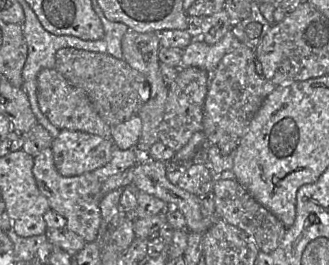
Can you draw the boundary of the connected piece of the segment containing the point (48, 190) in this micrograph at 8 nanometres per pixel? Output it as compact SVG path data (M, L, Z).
M51 148L42 150L34 157L33 175L40 192L47 198L50 209L67 220L66 228L84 238L86 242L95 242L102 224L100 202L102 182L93 172L79 176L64 177L55 168Z

